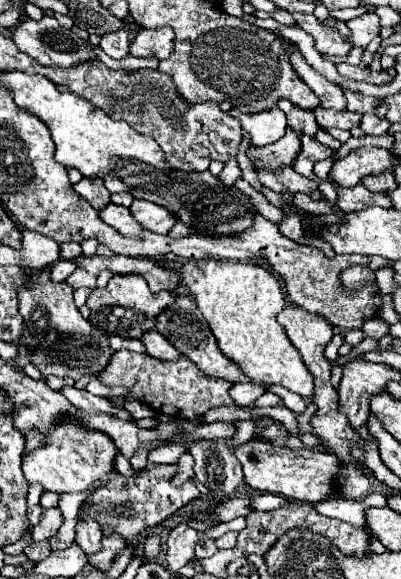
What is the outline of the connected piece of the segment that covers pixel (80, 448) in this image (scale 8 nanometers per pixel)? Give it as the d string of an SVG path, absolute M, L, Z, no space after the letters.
M62 417L58 425L46 435L44 445L38 447L36 451L24 453L22 455L22 471L24 477L30 483L40 483L46 491L56 491L56 493L72 493L72 491L86 491L88 485L98 481L102 475L114 471L114 455L116 455L116 445L110 441L106 433L98 433L96 429L84 429L86 425L80 423L76 417Z

